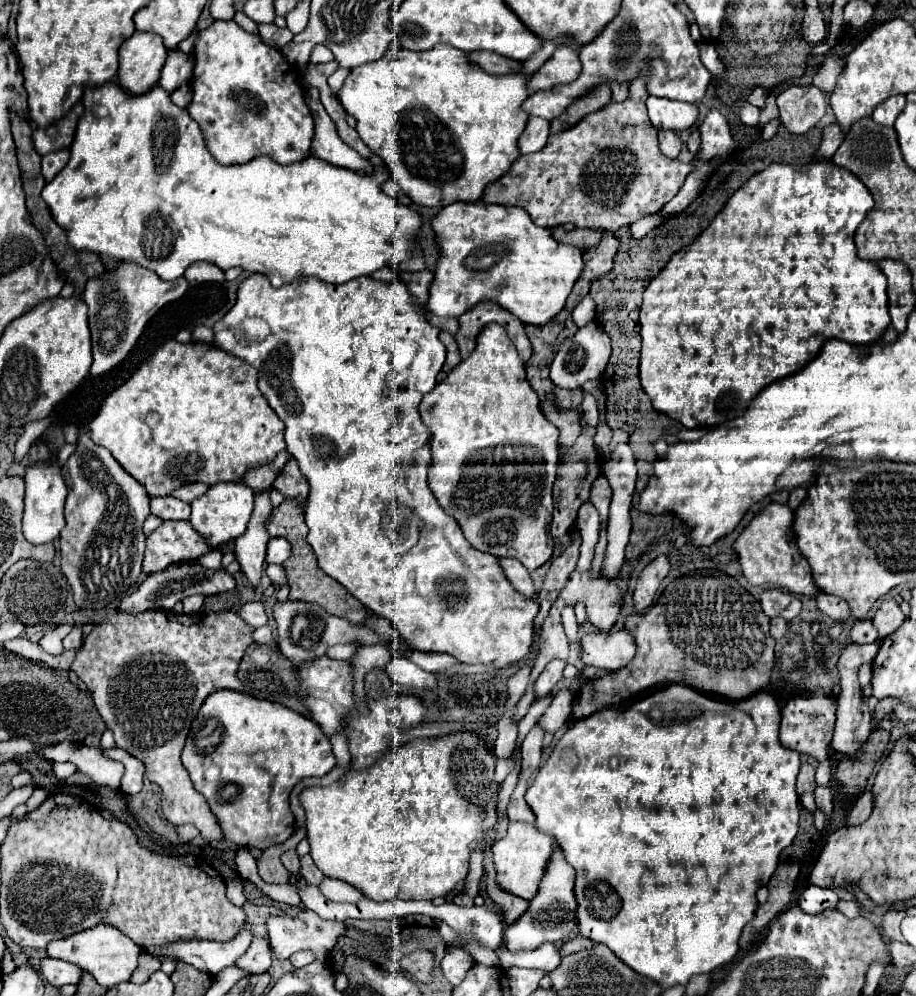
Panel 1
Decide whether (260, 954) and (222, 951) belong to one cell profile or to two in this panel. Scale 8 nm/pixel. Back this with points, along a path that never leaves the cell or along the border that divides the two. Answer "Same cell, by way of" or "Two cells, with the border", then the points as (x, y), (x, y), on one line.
Two cells, with the border (236, 965), (236, 961), (238, 961), (238, 959), (244, 953), (246, 953), (247, 948), (251, 945), (252, 941), (254, 940), (254, 937)

